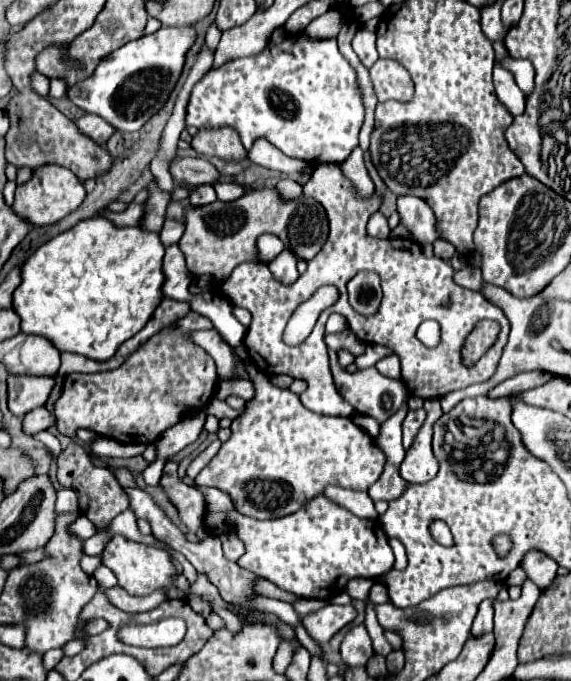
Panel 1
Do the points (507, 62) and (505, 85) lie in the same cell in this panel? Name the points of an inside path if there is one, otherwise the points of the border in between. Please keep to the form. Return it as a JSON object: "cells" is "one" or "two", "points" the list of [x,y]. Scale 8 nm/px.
{"cells":"two","points":[[499,62],[504,69],[507,69],[514,75],[518,87],[526,94]]}

